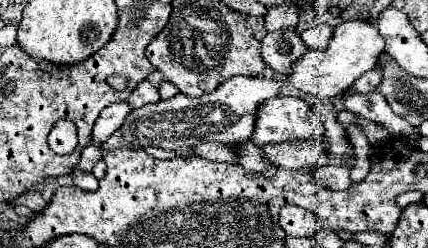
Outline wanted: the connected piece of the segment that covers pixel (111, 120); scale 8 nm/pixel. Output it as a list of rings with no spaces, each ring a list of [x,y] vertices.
[[[114,103],[106,109],[102,109],[98,121],[94,123],[94,129],[92,129],[92,141],[96,145],[104,145],[108,141],[108,137],[120,129],[124,117],[132,111],[132,107],[128,103]]]

